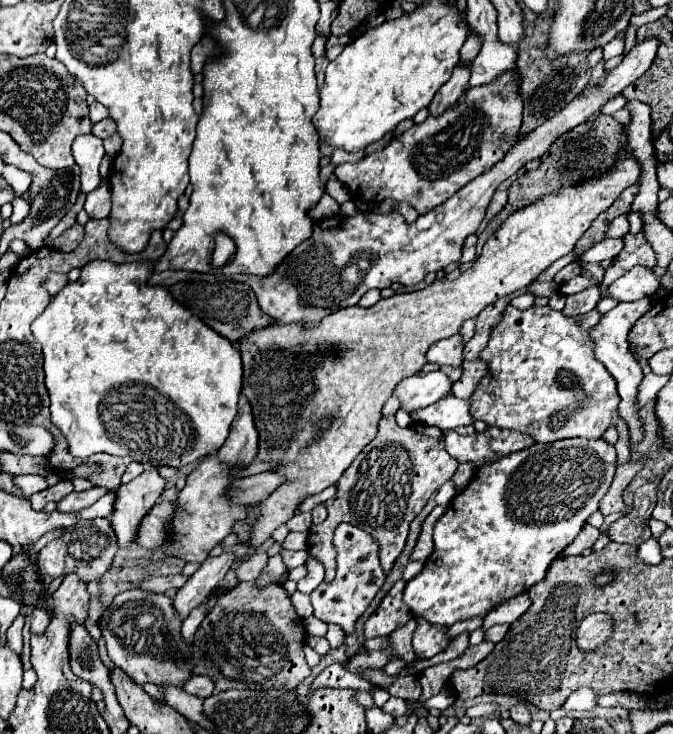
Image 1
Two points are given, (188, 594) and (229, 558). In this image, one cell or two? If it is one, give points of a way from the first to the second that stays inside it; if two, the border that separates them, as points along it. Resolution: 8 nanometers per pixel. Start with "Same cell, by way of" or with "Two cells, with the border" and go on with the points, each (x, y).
Same cell, by way of (206, 571)

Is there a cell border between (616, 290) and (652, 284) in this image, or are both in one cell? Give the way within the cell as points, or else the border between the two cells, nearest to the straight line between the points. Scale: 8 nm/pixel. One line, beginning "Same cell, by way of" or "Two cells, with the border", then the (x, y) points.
Same cell, by way of (622, 288)

